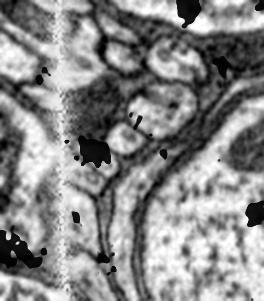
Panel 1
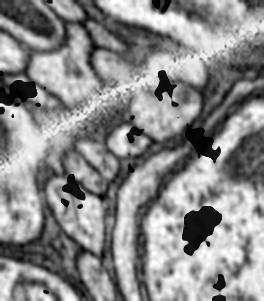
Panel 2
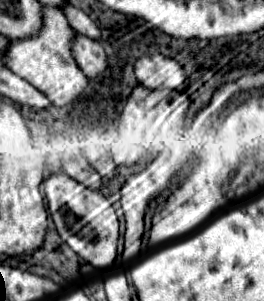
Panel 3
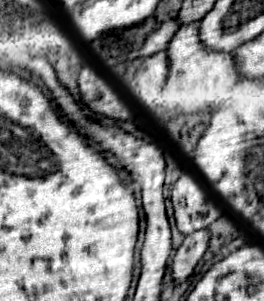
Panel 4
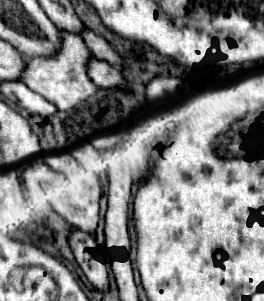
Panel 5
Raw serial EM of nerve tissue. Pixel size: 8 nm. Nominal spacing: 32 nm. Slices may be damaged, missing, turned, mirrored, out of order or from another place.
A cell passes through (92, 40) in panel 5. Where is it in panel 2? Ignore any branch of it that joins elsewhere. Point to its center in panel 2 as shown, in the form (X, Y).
(99, 34)

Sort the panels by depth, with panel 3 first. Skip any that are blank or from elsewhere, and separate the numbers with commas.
3, 4, 5, 2, 1

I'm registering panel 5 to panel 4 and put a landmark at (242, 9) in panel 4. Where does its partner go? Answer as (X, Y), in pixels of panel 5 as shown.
(9, 8)

